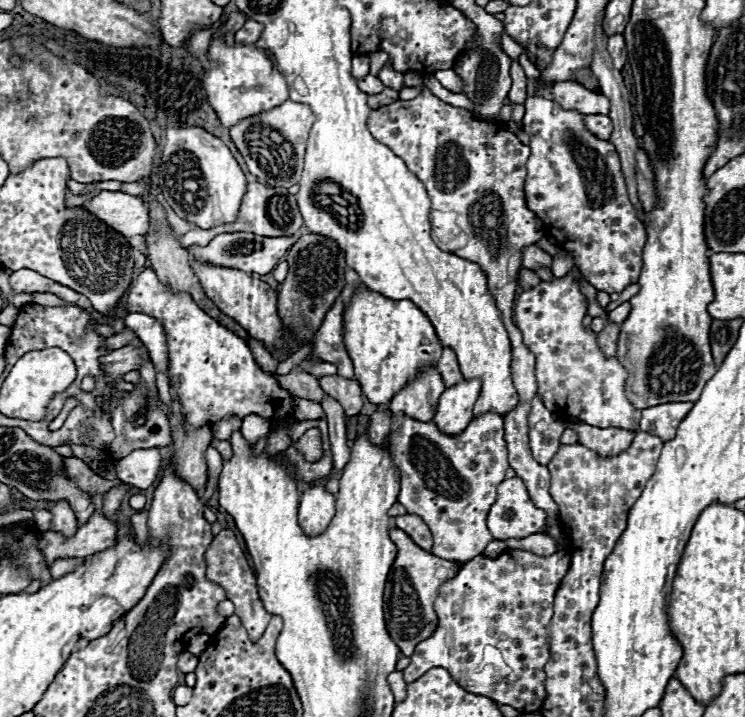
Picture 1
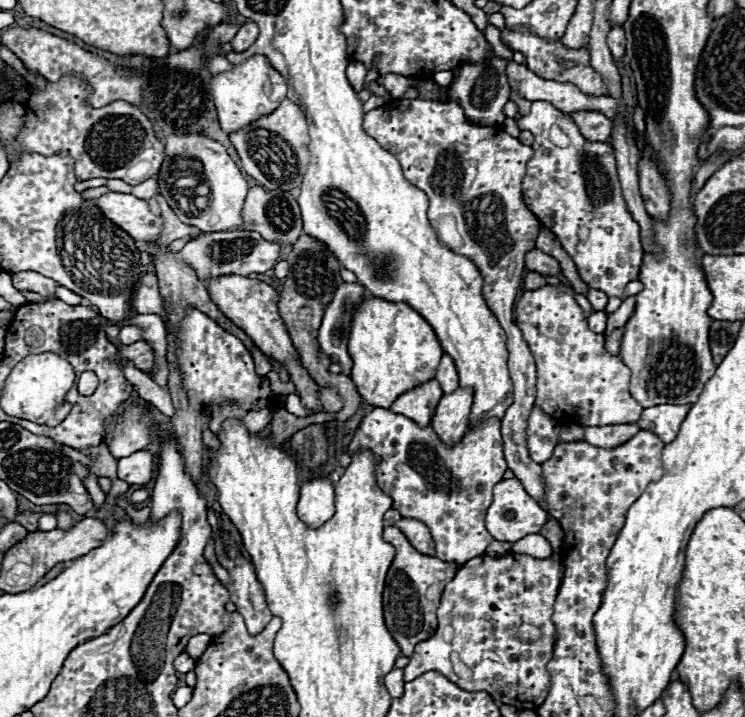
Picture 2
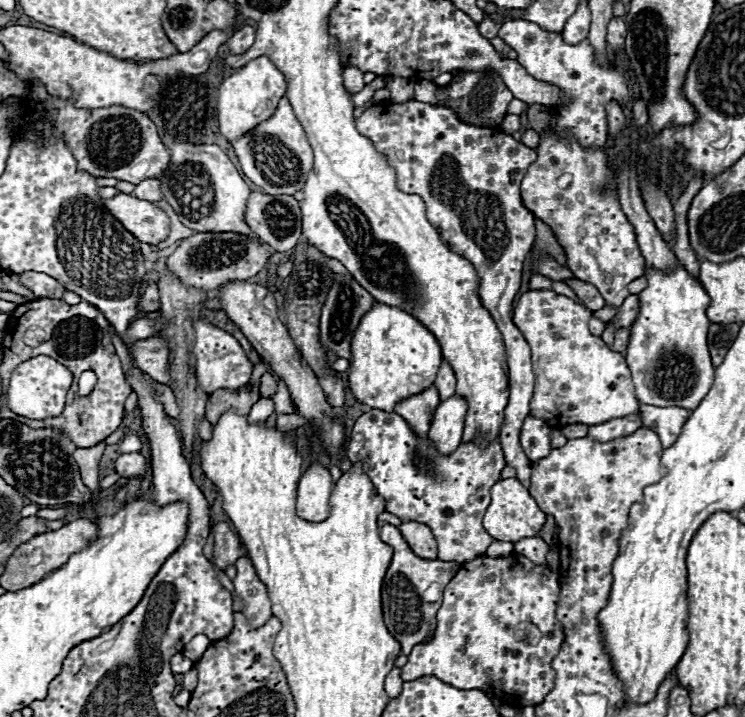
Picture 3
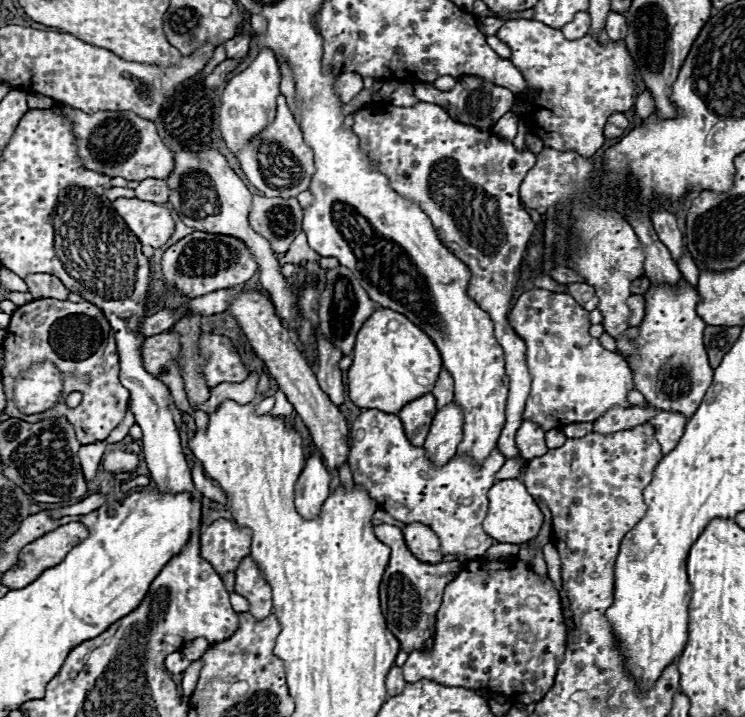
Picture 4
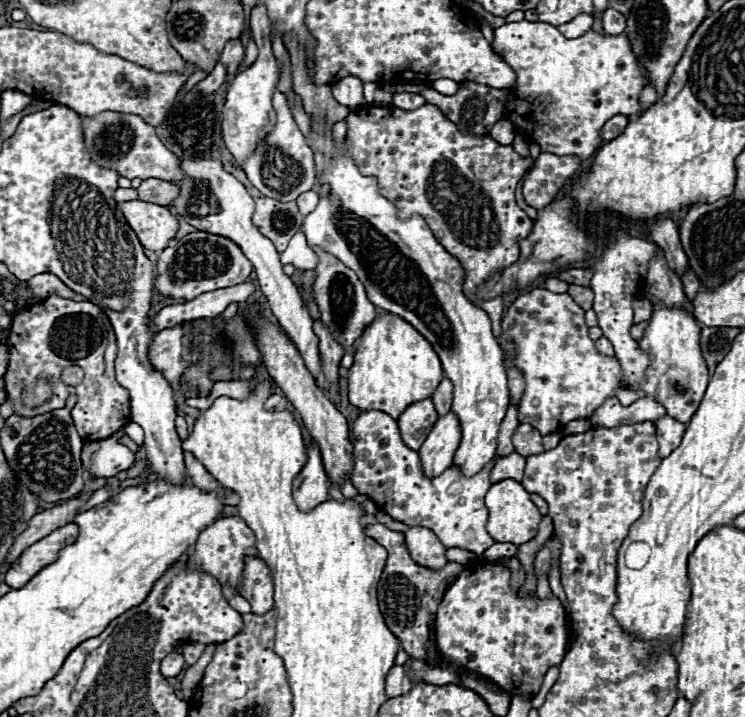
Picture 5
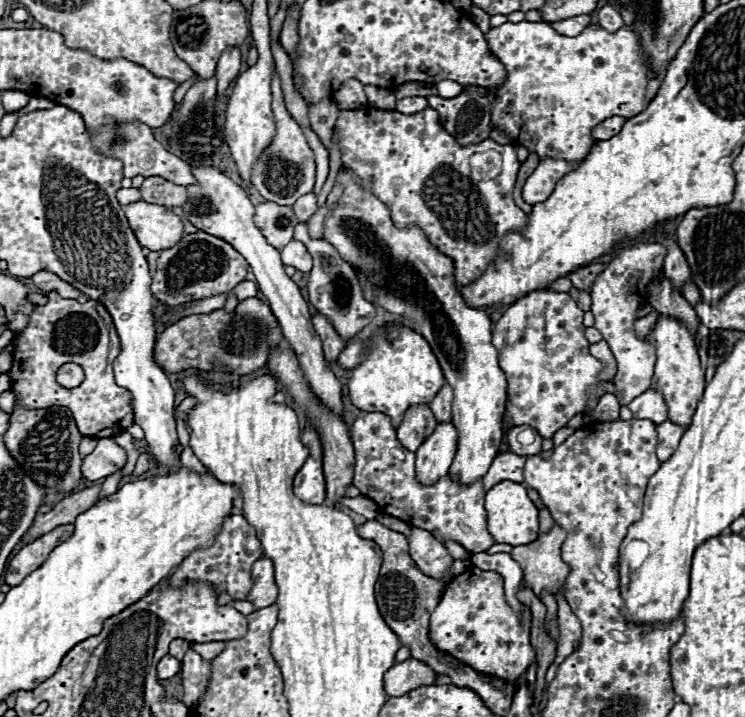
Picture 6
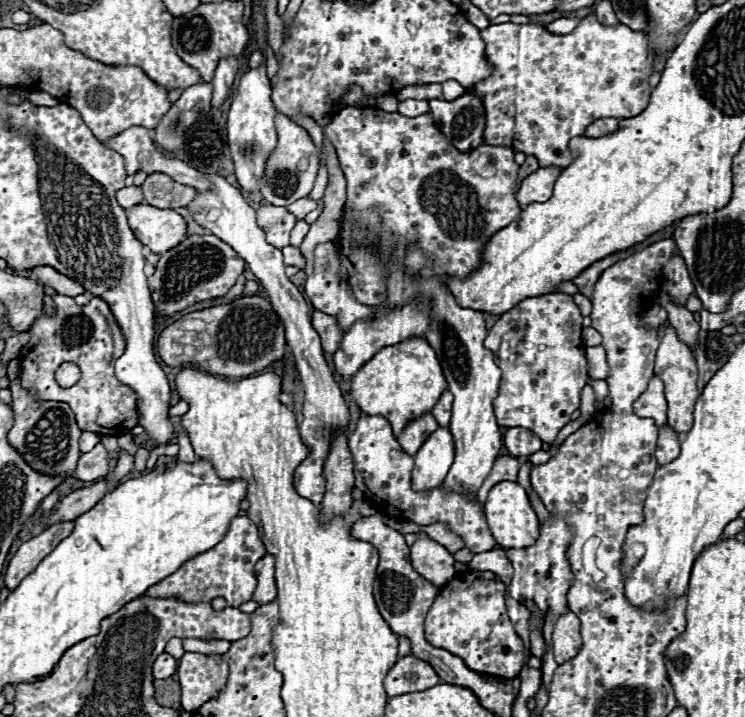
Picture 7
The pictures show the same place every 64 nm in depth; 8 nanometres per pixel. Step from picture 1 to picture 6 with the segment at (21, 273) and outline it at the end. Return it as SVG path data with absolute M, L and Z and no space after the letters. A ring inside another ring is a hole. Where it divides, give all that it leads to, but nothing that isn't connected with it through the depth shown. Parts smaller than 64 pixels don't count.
M42 270L42 272L36 272L34 276L30 276L30 282L42 292L42 294L48 294L48 292L58 292L62 298L78 298L80 296L80 290L76 290L74 286L68 286L68 282L64 282L62 278L56 278L56 274L48 272L48 270Z

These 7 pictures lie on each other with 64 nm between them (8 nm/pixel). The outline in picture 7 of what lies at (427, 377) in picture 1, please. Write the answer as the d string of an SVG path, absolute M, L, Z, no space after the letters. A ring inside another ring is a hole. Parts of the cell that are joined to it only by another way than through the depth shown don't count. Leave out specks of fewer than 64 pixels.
M426 412L426 414L422 414L422 416L410 420L410 422L402 428L402 432L400 432L400 436L398 436L398 442L400 442L400 446L402 446L404 452L416 454L416 450L426 442L426 438L428 438L434 430L438 430L438 428L440 428L438 422L432 418L430 412Z

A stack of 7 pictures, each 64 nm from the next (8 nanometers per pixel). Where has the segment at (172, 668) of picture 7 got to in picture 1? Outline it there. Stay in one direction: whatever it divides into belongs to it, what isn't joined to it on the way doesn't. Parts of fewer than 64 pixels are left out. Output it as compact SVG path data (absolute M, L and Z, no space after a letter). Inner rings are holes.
M182 652L180 658L178 658L178 670L188 674L188 672L194 672L198 666L198 656L194 654L188 654L188 652Z

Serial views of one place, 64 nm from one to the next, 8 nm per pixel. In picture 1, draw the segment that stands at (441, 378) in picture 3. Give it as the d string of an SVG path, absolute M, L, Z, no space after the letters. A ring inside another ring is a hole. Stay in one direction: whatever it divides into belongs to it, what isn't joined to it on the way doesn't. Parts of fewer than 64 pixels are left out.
M444 348L438 364L436 364L438 372L442 374L446 386L454 386L456 382L460 382L462 378L462 372L460 372L460 364L458 364L458 358L454 354L452 348Z

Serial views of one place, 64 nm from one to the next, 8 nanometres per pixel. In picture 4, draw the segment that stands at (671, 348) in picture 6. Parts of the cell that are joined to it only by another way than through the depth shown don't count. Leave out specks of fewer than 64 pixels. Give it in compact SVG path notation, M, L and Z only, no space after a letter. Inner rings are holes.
M680 278L674 288L668 284L650 286L644 292L644 300L646 314L638 324L638 336L634 338L636 352L630 358L636 390L656 408L680 410L684 416L692 416L692 410L700 406L708 386L712 384L714 374L704 350L706 322L696 312L702 298L694 286Z

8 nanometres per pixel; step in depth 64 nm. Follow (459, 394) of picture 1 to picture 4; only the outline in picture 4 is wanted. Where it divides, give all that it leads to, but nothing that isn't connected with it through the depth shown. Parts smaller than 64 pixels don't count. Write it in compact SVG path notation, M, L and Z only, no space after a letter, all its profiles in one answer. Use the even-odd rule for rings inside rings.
M450 402L436 412L424 442L428 458L432 458L436 466L442 466L456 454L456 448L462 442L462 422L462 408L456 402Z

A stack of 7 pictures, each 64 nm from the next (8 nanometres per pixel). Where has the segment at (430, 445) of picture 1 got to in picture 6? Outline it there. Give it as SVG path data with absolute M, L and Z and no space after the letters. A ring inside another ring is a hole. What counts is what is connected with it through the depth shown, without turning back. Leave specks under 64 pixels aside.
M364 412L364 416L354 422L350 432L356 452L354 486L360 490L362 496L372 498L382 512L402 518L406 522L414 520L416 528L438 532L444 540L458 542L472 554L484 552L492 544L496 544L486 530L482 478L472 484L456 482L454 486L452 476L446 474L434 484L420 484L414 470L416 454L406 450L398 442L396 428L382 412Z

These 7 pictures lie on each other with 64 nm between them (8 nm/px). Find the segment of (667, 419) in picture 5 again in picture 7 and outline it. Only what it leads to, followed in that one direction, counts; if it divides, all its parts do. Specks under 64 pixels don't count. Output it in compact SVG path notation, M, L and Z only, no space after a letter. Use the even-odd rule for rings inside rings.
M662 426L660 436L658 436L658 448L656 448L658 464L664 466L664 462L672 462L672 458L676 458L678 454L680 454L678 432L670 426Z

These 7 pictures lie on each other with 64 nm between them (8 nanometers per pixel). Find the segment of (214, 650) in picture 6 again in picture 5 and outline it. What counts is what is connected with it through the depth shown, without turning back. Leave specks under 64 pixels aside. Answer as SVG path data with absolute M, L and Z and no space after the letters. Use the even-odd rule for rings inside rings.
M208 644L206 650L204 650L204 654L200 656L200 660L198 660L194 666L190 666L190 668L184 670L184 678L182 678L184 700L190 700L190 698L192 698L192 688L194 688L196 682L200 682L202 670L204 670L204 666L210 662L210 658L212 658L212 650L216 650L216 644Z

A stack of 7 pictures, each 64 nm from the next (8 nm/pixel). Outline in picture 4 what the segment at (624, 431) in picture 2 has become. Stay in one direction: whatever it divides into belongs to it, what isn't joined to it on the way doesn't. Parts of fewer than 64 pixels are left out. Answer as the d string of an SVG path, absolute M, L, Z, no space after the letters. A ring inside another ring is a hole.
M632 406L628 410L624 408L614 408L608 414L604 414L602 418L598 418L594 422L594 432L596 434L614 434L614 432L622 432L622 430L630 430L634 426L640 426L644 422L648 422L648 418L654 414L656 408L642 408L642 406Z

